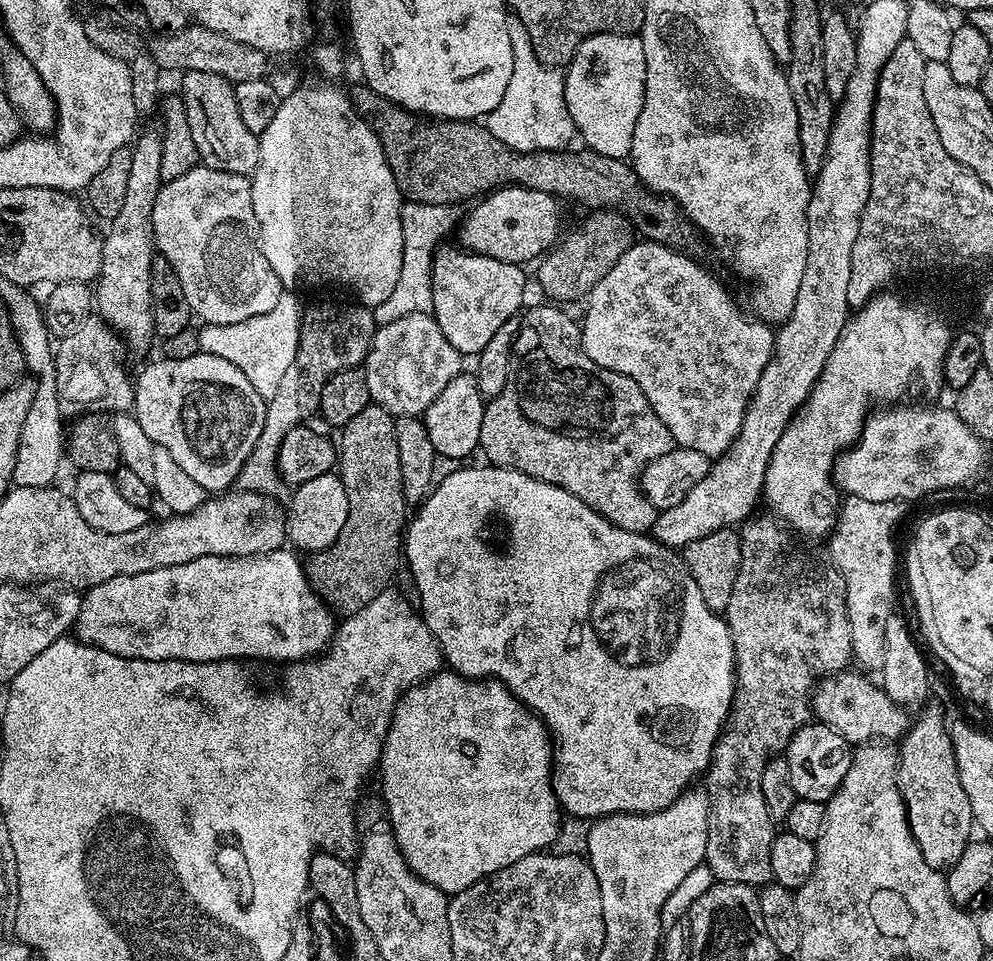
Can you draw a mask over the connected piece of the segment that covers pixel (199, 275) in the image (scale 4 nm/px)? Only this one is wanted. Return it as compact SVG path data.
M203 166L194 167L182 174L182 178L161 183L152 221L156 252L170 262L174 274L178 274L178 282L182 282L182 294L186 294L186 302L190 302L193 317L200 319L201 316L204 324L242 322L266 314L280 301L280 279L260 249L260 227L254 214L249 177Z

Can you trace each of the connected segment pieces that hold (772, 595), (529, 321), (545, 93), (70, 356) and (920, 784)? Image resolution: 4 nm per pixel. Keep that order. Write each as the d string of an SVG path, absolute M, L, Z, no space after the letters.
M753 514L739 525L740 569L738 578L734 578L734 590L730 594L726 619L728 629L734 642L734 654L736 655L736 693L732 699L732 712L728 716L720 736L716 739L716 745L712 751L712 762L706 773L706 791L708 793L708 841L706 842L706 854L704 859L708 869L717 881L725 884L751 884L763 886L772 880L772 867L770 866L770 846L774 835L774 822L770 818L770 810L766 810L766 798L762 798L762 770L771 760L777 759L781 754L787 753L788 743L794 738L794 734L802 725L809 723L812 710L812 693L817 684L826 676L834 676L837 672L845 671L853 663L854 657L851 644L850 619L847 618L846 582L835 566L835 562L829 559L822 551L815 552L807 548L805 541L797 533L789 530L775 515L760 516Z
M552 302L543 303L534 305L528 313L525 311L520 316L520 332L516 335L516 341L512 347L512 365L510 366L510 374L506 378L506 386L502 386L502 394L498 394L498 398L487 401L482 414L479 451L484 452L485 458L488 459L485 461L489 465L497 468L513 468L530 478L558 486L562 490L574 494L574 498L582 498L582 502L586 502L586 506L590 506L595 512L602 514L602 518L606 518L622 530L651 533L652 527L656 524L658 510L645 498L644 491L640 489L640 478L656 458L662 458L662 454L670 454L670 450L674 446L670 430L666 430L666 422L662 422L662 418L658 418L658 414L654 414L654 406L650 406L650 402L646 398L646 394L642 394L638 382L634 382L614 370L606 370L602 366L598 366L598 362L590 359L582 346L581 325L577 321L575 324L564 313L567 311L563 307Z
M512 18L508 21L510 46L514 46L514 71L510 73L510 82L502 102L486 117L486 127L498 142L510 146L512 152L559 152L567 149L578 133L570 118L564 93L564 72L559 67L545 64L534 50L526 26Z
M93 314L88 321L74 334L63 337L55 345L56 357L56 395L59 396L61 405L65 409L73 408L73 413L83 414L86 412L103 412L105 414L128 414L133 411L136 402L136 389L133 377L128 377L124 369L123 358L125 349L122 347L121 337L116 329L104 323L99 315Z
M928 706L924 713L909 727L906 735L898 744L898 775L900 777L900 793L908 811L908 825L916 839L918 850L922 850L922 858L932 868L947 870L962 858L962 852L974 836L972 819L972 803L966 798L966 790L962 790L962 778L958 778L958 762L956 748L952 744L949 725L944 725L943 711L939 707Z

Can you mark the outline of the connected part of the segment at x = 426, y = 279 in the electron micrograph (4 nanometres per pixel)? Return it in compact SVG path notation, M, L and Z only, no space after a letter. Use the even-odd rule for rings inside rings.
M414 202L400 205L402 218L402 274L398 274L398 286L390 298L374 309L377 325L394 322L415 312L431 313L433 308L432 260L437 248L445 241L444 236L463 221L466 214L463 205Z

